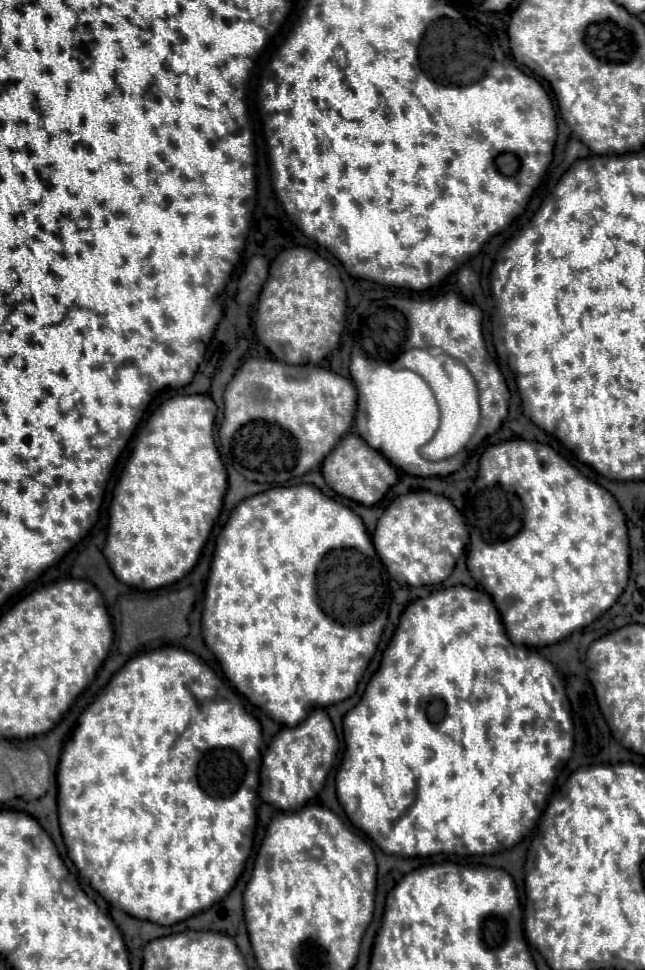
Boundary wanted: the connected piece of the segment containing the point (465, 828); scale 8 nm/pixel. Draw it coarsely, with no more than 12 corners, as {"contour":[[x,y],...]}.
{"contour":[[493,599],[413,601],[343,717],[381,851],[481,855],[573,751]]}

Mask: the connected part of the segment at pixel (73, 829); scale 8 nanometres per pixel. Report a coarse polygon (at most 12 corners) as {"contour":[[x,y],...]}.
{"contour":[[201,657],[127,661],[59,771],[71,861],[159,925],[251,853],[261,725]]}

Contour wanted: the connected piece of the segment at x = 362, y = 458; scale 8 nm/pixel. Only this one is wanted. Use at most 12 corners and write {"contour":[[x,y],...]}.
{"contour":[[349,433],[325,457],[335,493],[375,505],[399,473]]}

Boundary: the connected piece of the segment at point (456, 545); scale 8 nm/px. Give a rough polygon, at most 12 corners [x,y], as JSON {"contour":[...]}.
{"contour":[[399,495],[373,545],[411,587],[445,581],[467,525],[447,497]]}

